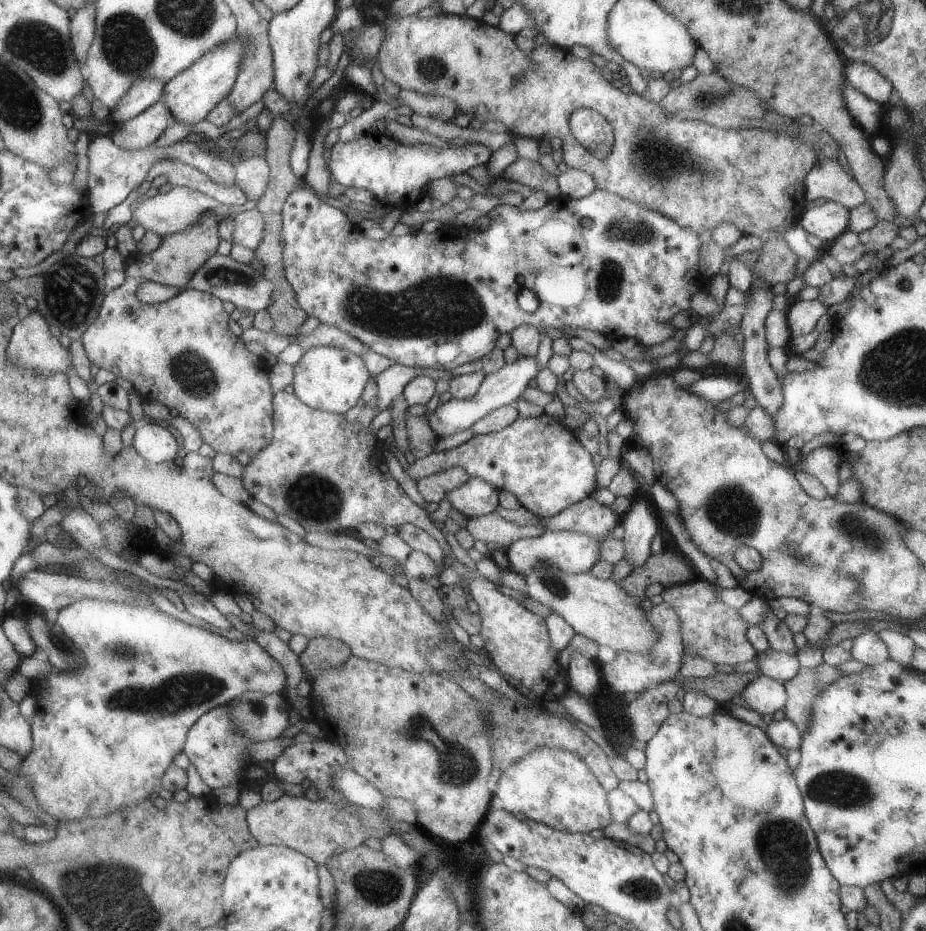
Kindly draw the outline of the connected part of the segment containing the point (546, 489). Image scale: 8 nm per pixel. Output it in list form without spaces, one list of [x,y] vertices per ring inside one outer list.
[[[544,412],[535,418],[519,416],[506,428],[474,435],[458,447],[441,452],[435,450],[414,464],[405,465],[405,472],[417,480],[462,467],[470,477],[480,477],[499,492],[510,492],[526,510],[545,519],[562,514],[565,508],[590,497],[598,488],[597,467],[592,463],[592,456],[575,431]]]

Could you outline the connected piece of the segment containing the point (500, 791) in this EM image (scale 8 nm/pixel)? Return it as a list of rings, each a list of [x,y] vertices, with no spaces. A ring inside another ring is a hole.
[[[540,747],[502,771],[501,778],[498,780],[498,789],[494,793],[494,800],[498,807],[512,814],[524,813],[528,819],[547,824],[556,830],[569,833],[589,833],[596,828],[603,830],[613,822],[607,802],[608,793],[598,782],[590,767],[579,756],[564,749]]]

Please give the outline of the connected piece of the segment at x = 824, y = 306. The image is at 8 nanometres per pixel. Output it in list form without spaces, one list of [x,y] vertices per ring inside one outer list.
[[[820,299],[792,301],[786,311],[792,338],[810,334],[816,328],[820,318],[826,315],[829,307],[830,305],[827,302]]]

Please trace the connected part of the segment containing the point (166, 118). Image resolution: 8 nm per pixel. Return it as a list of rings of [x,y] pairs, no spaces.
[[[160,100],[149,106],[138,116],[127,120],[122,128],[112,134],[111,139],[121,149],[135,151],[155,143],[175,118],[169,108]]]

